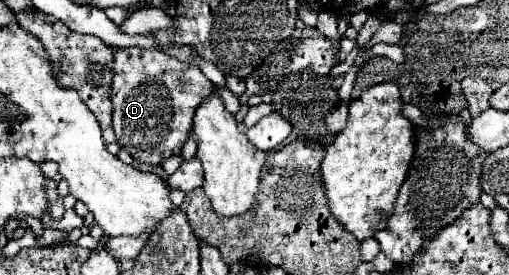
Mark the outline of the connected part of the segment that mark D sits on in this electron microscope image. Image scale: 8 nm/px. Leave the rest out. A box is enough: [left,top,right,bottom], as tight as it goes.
[111,48,213,164]

